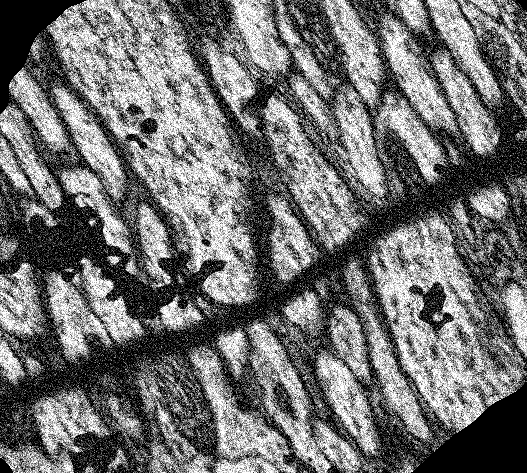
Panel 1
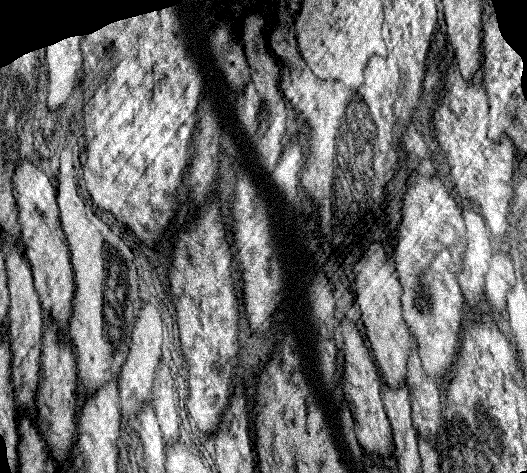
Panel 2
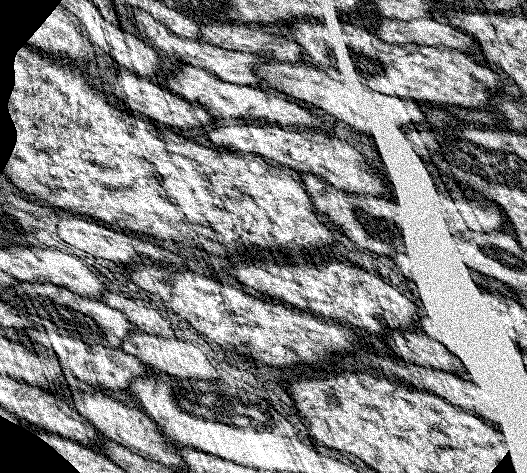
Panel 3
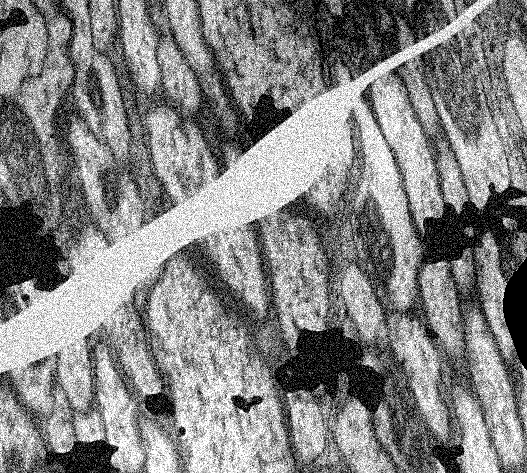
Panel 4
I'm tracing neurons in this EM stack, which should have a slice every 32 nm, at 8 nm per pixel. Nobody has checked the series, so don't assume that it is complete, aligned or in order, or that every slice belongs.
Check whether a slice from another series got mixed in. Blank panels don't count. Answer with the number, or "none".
none

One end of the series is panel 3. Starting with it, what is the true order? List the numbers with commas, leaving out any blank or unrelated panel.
3, 4, 2, 1

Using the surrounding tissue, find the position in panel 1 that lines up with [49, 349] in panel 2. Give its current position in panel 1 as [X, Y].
[450, 121]

